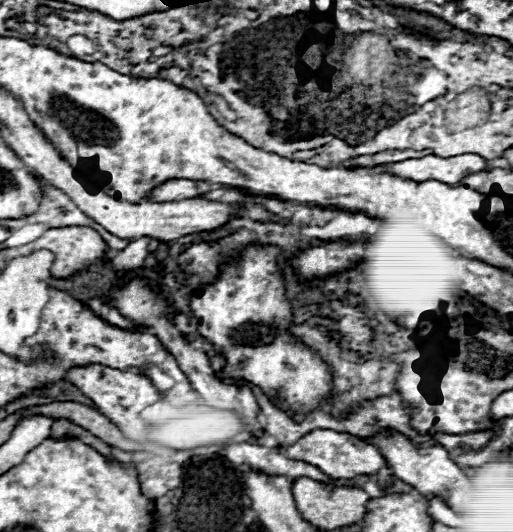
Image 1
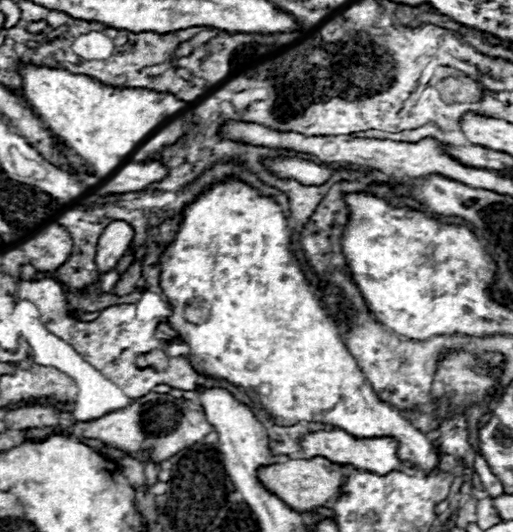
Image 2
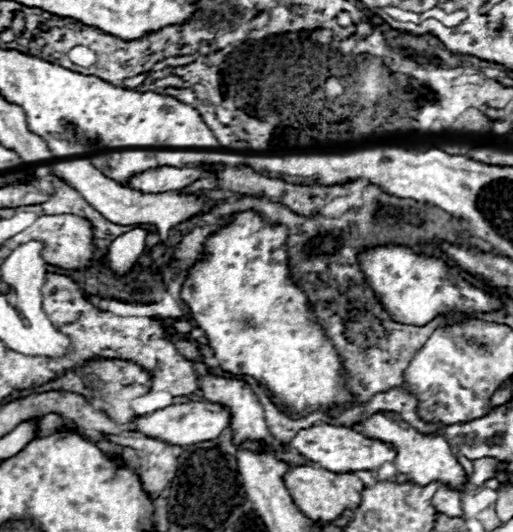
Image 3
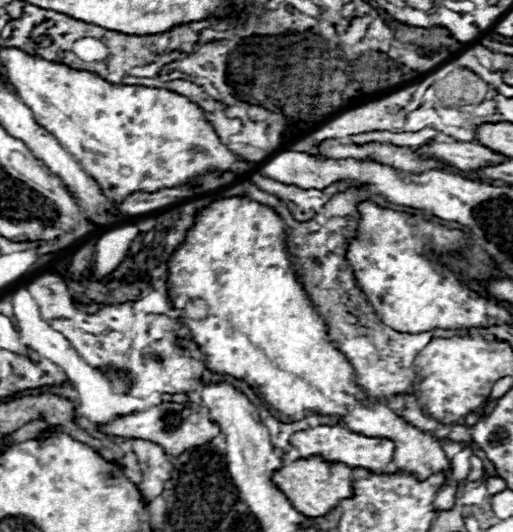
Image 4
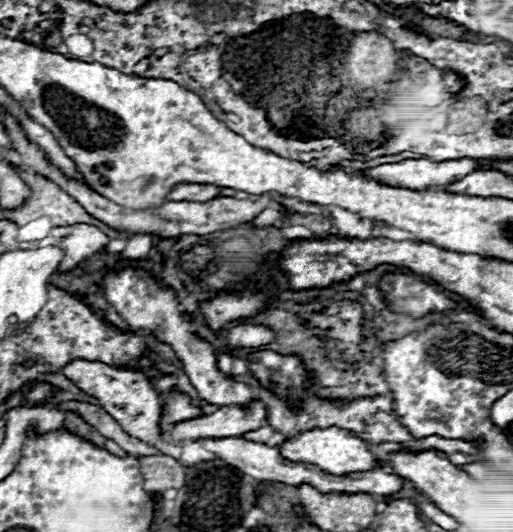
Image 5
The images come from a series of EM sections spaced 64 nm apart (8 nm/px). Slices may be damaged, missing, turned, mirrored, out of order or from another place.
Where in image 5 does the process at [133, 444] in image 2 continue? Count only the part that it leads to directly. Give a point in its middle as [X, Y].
[230, 421]

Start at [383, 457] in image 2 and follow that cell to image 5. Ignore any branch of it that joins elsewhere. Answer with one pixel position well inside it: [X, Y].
[337, 451]

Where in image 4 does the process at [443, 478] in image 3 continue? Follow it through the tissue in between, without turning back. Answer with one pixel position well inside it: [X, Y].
[233, 281]

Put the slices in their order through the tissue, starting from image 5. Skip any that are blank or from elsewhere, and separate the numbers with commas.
5, 1, 3, 4, 2

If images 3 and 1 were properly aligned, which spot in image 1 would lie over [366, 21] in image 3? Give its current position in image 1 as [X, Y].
[366, 2]

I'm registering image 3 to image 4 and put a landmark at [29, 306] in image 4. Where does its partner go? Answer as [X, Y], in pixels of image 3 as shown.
[40, 308]

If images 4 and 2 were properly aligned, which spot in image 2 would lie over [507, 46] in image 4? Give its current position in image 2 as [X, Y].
[506, 46]

